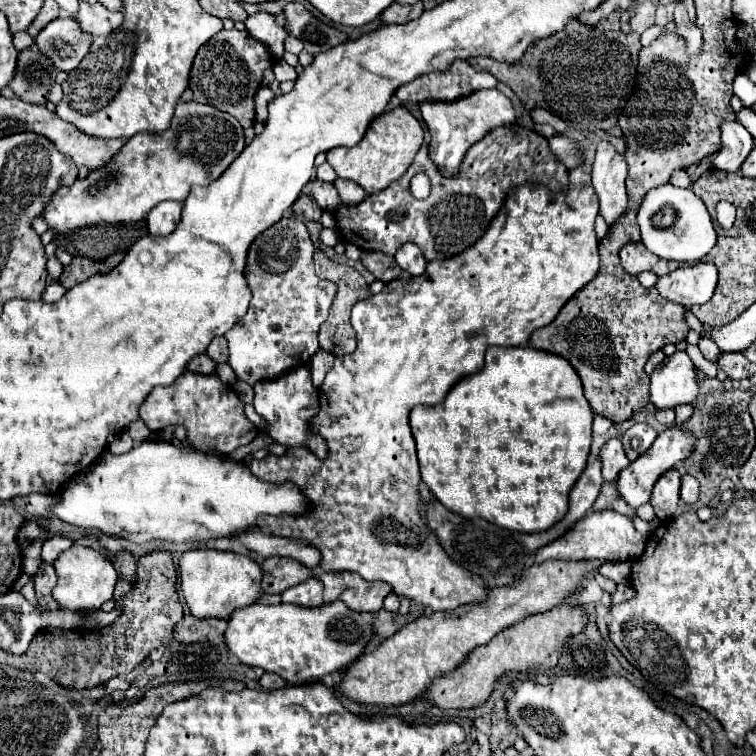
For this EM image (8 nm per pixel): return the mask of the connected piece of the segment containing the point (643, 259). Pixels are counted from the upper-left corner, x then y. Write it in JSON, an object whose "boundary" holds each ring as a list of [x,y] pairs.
{"boundary":[[[628,242],[620,250],[620,260],[626,272],[630,274],[640,274],[644,270],[652,270],[660,276],[660,262],[656,256],[646,252],[642,242]]]}

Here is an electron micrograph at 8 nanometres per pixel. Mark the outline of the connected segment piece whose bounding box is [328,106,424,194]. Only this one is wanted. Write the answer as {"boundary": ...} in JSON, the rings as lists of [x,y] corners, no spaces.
{"boundary":[[[398,106],[392,112],[384,112],[374,118],[364,138],[356,146],[332,148],[328,152],[328,162],[340,178],[348,178],[360,184],[368,194],[376,194],[406,174],[418,148],[422,146],[422,136],[424,130],[420,122],[404,106]]]}

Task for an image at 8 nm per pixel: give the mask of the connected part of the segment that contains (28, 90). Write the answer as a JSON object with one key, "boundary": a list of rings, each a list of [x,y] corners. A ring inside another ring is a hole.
{"boundary":[[[32,44],[20,52],[16,76],[10,82],[10,88],[26,102],[46,104],[46,94],[56,80],[56,72],[54,64],[36,48],[36,44]]]}

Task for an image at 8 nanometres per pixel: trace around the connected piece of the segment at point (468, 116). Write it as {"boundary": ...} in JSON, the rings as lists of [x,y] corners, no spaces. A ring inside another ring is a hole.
{"boundary":[[[496,88],[478,90],[478,92],[472,92],[470,96],[466,96],[466,98],[462,96],[454,102],[422,102],[420,112],[432,134],[430,158],[438,164],[438,168],[444,176],[458,174],[458,166],[460,166],[466,150],[472,144],[476,144],[478,140],[482,140],[490,130],[516,122],[512,102],[504,94],[500,94]]]}

